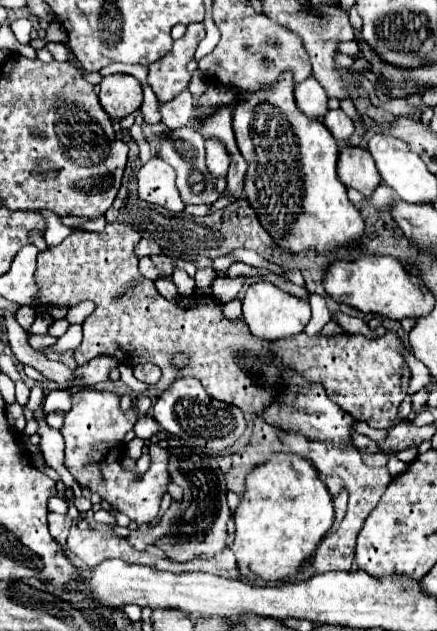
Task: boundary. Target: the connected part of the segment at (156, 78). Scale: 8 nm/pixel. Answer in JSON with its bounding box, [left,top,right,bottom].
[148,23,206,103]

